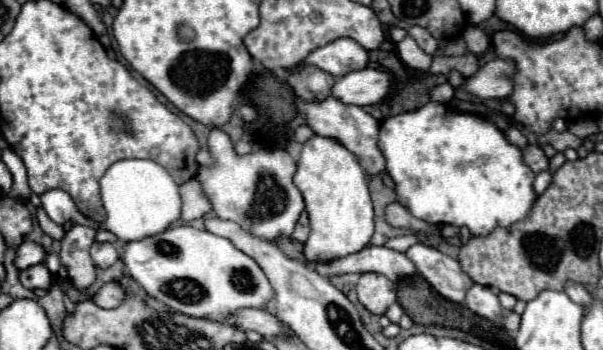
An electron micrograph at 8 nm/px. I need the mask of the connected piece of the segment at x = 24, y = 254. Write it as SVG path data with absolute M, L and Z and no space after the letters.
M26 240L18 250L16 250L16 266L20 270L28 268L28 266L34 266L34 264L40 264L44 262L48 256L46 248L34 240Z

